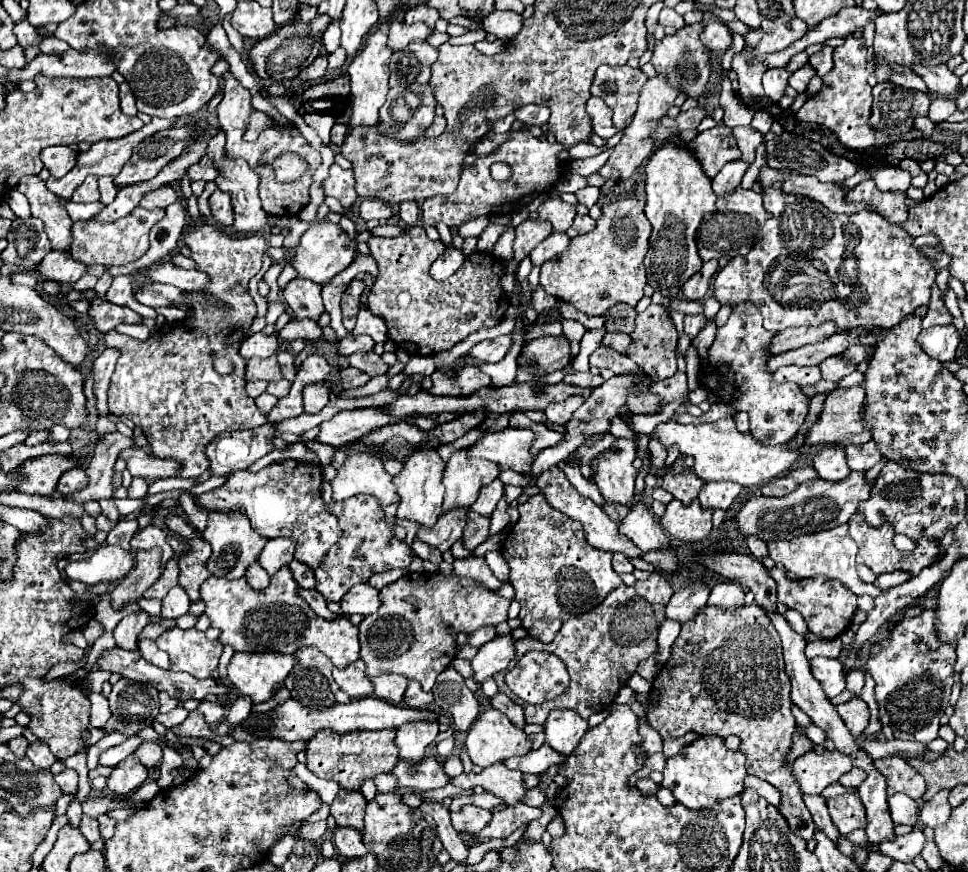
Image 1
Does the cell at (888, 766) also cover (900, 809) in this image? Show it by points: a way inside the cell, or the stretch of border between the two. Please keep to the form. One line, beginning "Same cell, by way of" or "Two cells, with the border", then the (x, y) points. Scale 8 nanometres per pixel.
Two cells, with the border (888, 796), (893, 796), (897, 793), (904, 793), (905, 795), (908, 795), (911, 799), (921, 801)

